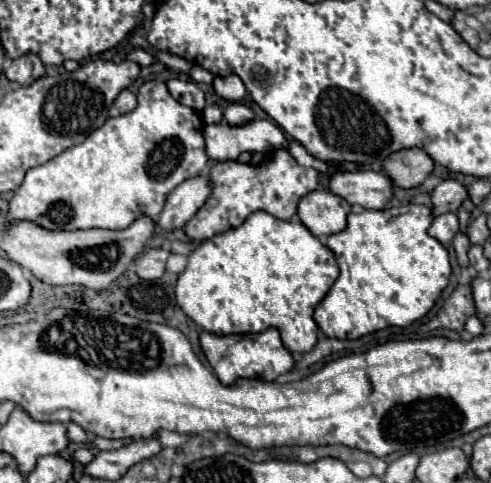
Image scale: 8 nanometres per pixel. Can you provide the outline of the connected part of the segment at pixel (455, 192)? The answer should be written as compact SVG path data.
M454 179L442 181L430 193L430 199L432 199L432 215L438 217L442 213L456 211L466 197L468 197L468 193L466 193L466 189L458 181L454 181Z

